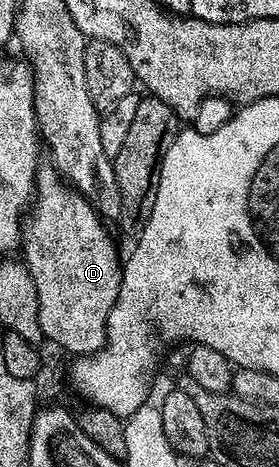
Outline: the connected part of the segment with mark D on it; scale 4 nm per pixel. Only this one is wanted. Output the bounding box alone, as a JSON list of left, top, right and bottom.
[22,167,122,357]

